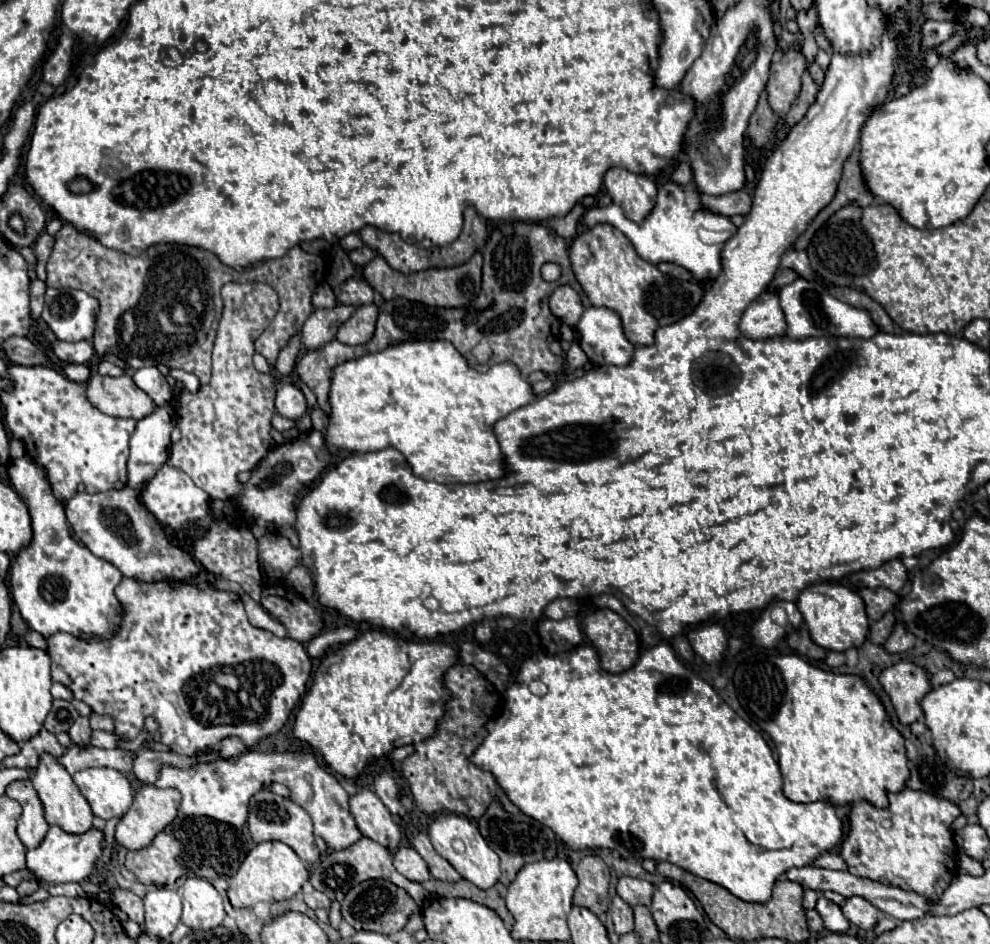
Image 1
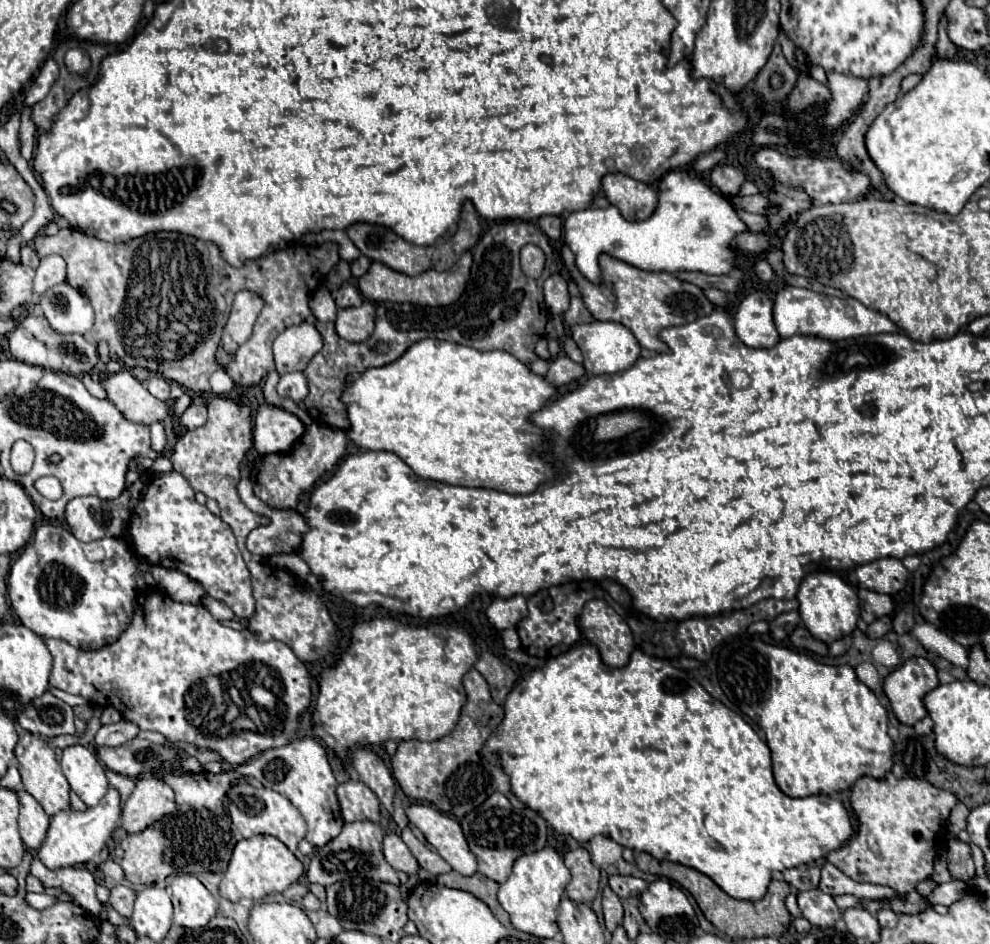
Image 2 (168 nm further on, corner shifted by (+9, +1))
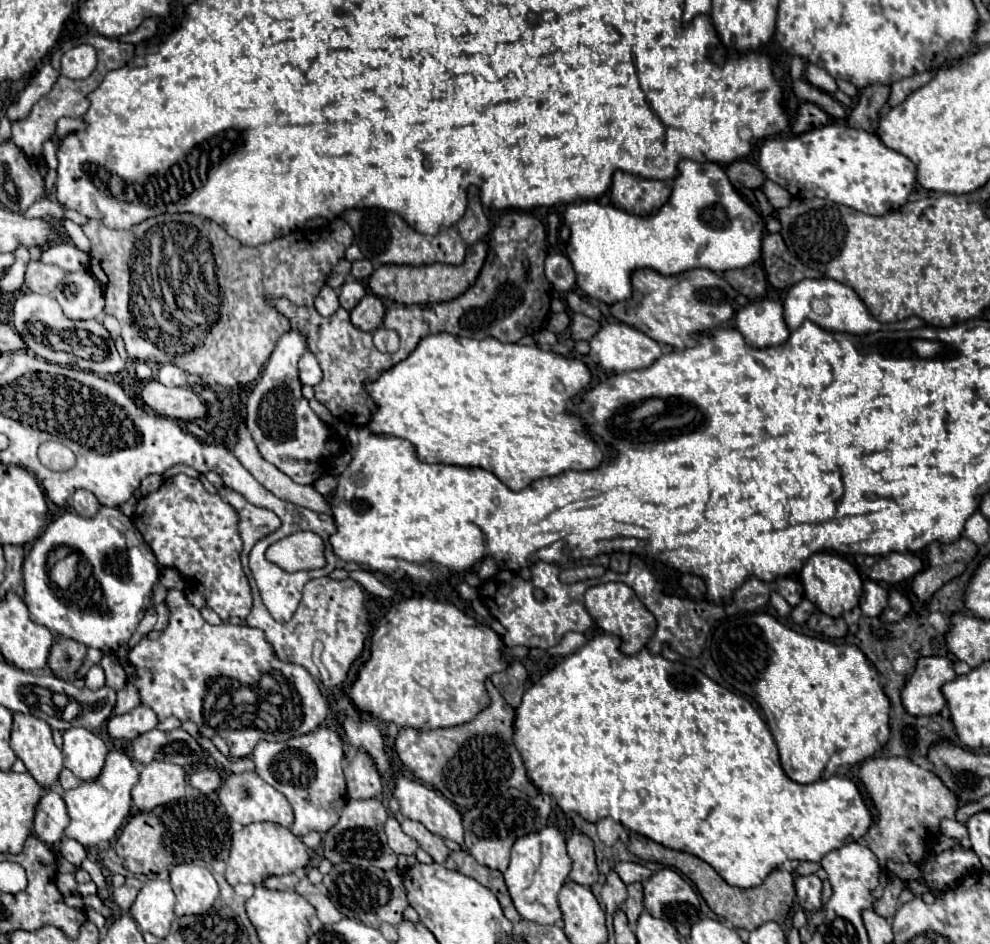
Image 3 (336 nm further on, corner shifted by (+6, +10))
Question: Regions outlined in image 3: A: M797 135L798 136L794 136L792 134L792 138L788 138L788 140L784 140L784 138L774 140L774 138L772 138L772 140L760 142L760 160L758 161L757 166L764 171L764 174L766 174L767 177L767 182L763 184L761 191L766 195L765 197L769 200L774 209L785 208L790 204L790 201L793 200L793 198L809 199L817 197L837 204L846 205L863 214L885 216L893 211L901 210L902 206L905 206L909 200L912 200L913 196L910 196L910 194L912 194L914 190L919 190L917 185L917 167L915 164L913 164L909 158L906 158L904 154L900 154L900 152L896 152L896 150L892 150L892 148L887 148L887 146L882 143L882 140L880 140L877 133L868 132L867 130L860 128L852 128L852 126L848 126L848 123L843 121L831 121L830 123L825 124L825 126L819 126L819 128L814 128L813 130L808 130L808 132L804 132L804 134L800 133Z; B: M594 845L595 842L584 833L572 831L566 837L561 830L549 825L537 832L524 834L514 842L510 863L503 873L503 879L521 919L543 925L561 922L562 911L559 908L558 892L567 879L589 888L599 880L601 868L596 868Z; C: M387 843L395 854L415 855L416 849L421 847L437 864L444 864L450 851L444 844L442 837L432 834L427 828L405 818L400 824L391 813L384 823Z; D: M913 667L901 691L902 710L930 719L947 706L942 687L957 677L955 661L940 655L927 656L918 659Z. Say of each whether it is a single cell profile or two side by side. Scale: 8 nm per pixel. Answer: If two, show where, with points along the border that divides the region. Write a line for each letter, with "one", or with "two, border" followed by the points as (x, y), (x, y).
A: two, border (767, 179), (769, 178), (781, 185), (793, 197)
B: two, border (567, 837), (566, 852), (571, 860), (569, 878)
C: two, border (401, 824), (401, 829), (419, 846)
D: one

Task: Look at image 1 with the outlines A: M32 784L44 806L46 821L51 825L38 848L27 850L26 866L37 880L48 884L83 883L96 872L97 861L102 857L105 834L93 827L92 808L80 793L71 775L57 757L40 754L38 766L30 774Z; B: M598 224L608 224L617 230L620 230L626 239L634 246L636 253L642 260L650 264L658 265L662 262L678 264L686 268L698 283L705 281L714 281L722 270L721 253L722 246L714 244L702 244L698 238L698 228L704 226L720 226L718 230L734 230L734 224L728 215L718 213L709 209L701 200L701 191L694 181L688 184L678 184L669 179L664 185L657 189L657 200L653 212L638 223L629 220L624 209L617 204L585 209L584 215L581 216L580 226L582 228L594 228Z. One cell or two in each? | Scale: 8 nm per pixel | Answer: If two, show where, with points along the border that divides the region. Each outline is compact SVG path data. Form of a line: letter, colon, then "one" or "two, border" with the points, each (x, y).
A: two, border (51, 825), (57, 824), (66, 831), (73, 833), (86, 831), (92, 827)
B: one

